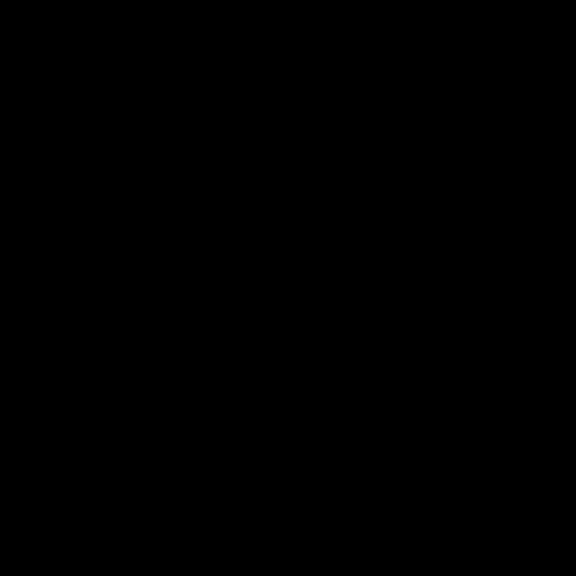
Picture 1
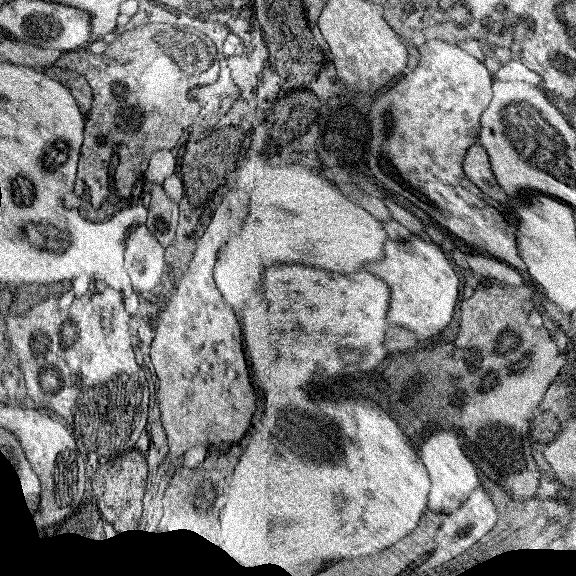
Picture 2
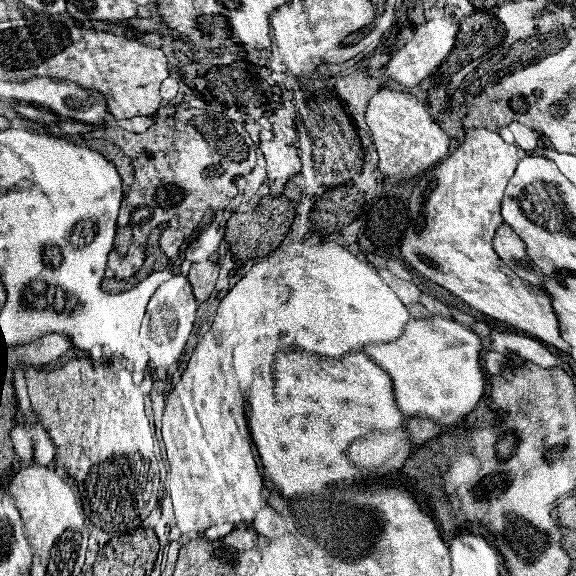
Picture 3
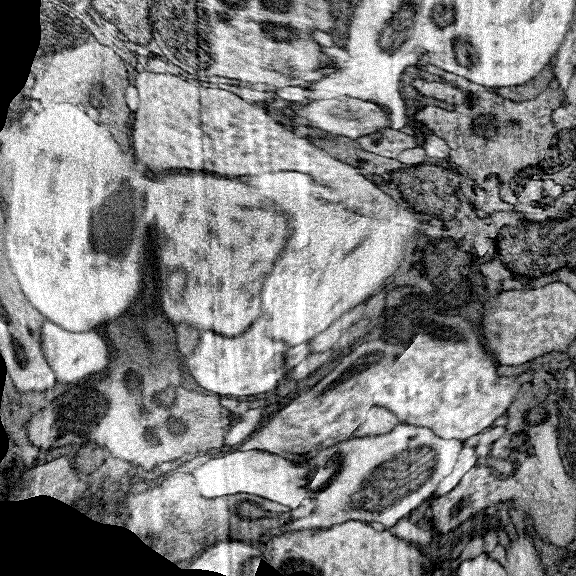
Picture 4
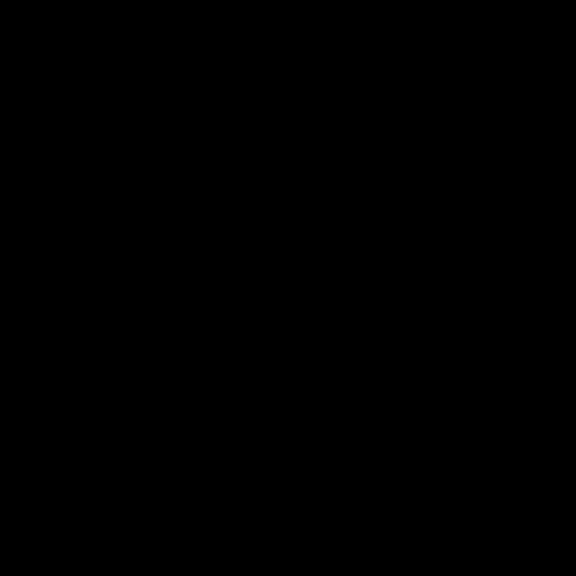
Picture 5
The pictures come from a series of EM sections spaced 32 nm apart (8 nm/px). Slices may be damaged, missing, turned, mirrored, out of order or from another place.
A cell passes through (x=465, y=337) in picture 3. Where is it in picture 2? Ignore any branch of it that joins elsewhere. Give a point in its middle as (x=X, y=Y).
(x=424, y=286)

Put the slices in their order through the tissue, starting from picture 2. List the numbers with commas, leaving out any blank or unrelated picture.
2, 4, 3

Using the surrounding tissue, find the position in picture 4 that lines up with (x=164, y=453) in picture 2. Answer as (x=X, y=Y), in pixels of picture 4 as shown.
(x=142, y=66)

